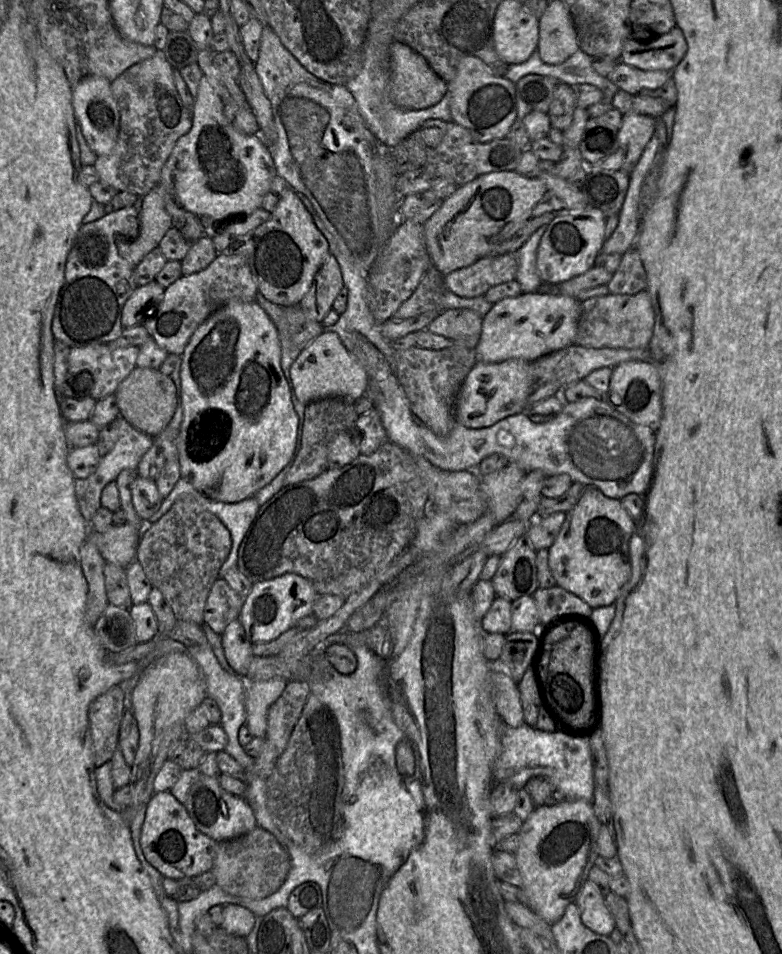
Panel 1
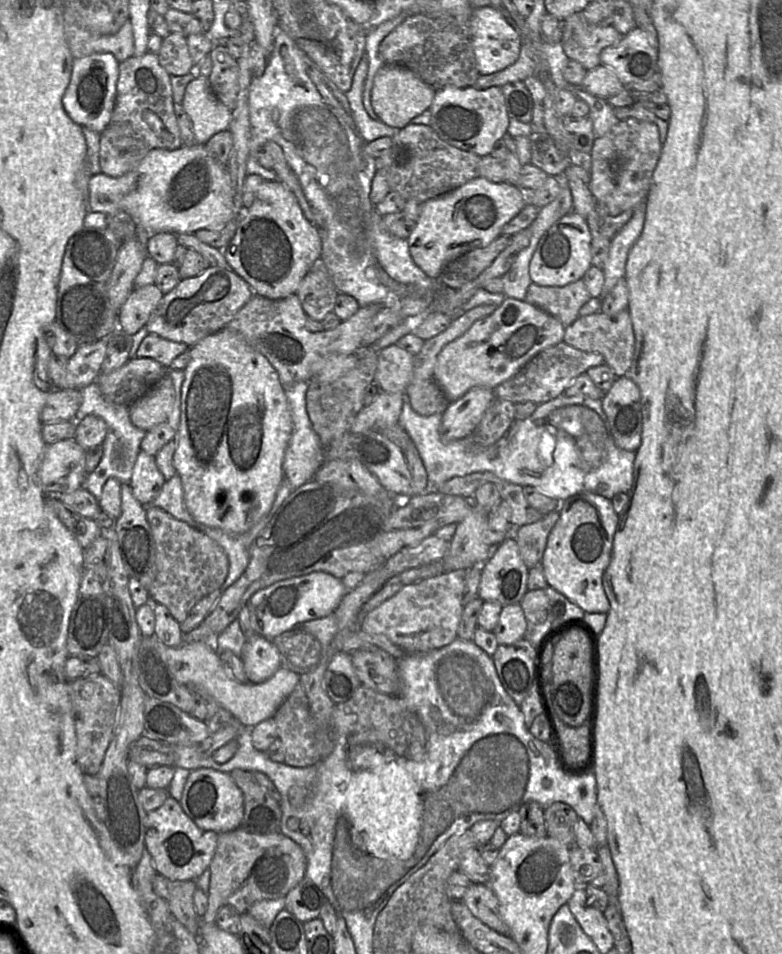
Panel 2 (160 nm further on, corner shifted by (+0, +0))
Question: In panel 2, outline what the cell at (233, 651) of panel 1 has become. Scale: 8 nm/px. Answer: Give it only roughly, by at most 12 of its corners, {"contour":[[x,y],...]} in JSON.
{"contour":[[246,639],[240,658],[247,679],[266,681],[281,667],[274,642]]}

